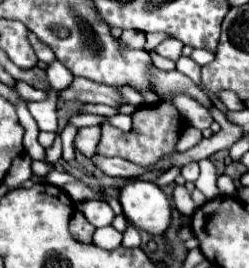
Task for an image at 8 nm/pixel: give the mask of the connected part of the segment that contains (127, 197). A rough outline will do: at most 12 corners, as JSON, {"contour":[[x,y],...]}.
{"contour":[[150,181],[118,191],[126,219],[150,235],[170,223],[170,201]]}

